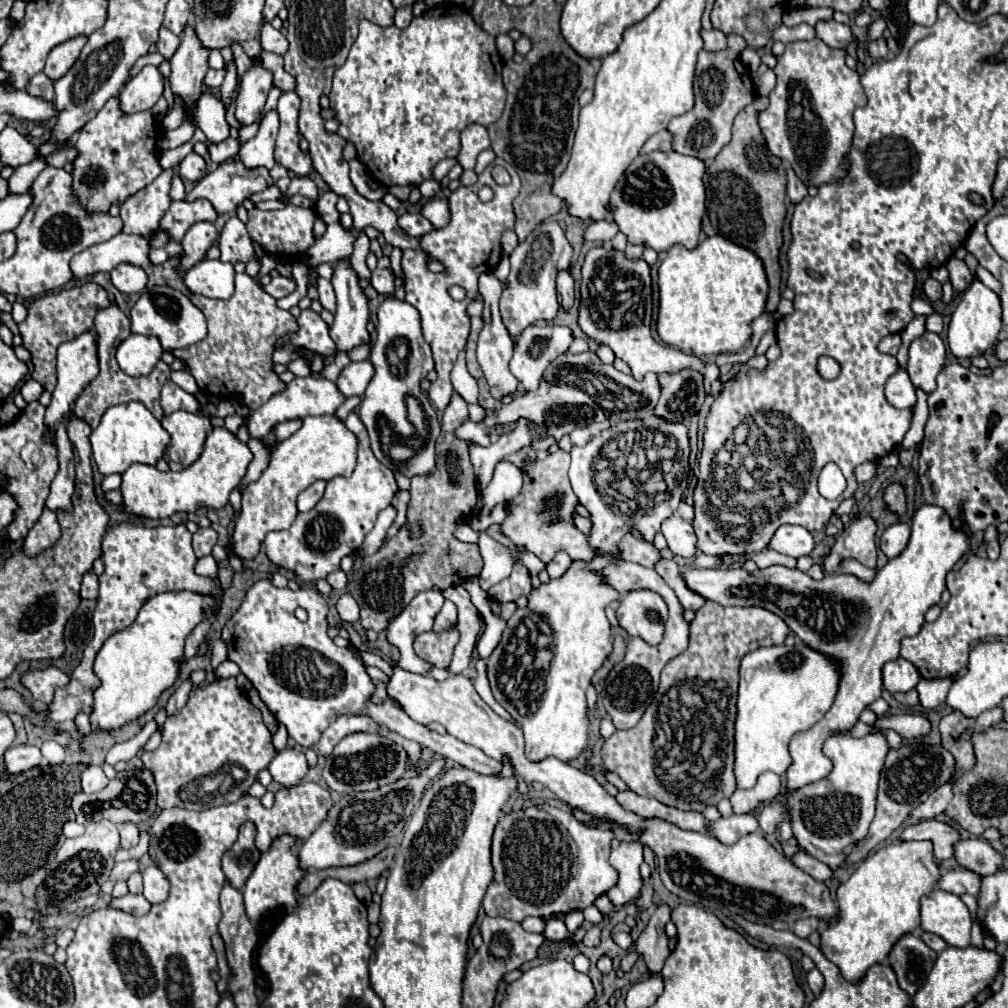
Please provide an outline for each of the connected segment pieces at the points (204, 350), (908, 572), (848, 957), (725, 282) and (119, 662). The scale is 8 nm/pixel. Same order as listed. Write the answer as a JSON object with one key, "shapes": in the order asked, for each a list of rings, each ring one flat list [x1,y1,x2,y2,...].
{"shapes":[[[236,274,236,290,228,300,212,300,200,294,190,294,190,302,200,308,208,320,208,336,188,348,170,350,170,354,184,362,198,388,208,396,222,396,224,400,238,400,250,410,266,404,274,394,286,390,286,384,274,372,272,354,276,340,298,332,298,322,288,310,280,310,276,300,262,290,258,280,248,274]],[[922,504,914,518,912,518,912,536,906,546,906,550,888,560,888,564,878,572,872,584,860,582,856,576,850,574,832,574,824,576,820,582,812,580,808,574,800,570,790,570,786,566,768,566,764,570,756,572,746,572,744,568,734,568,734,570,682,570,682,576,686,580,686,586,706,600,718,602,722,606,760,606,766,608,774,614,778,614,792,632,812,648,818,648,818,652,826,652,828,656,834,656,842,664,842,680,838,686,836,700,832,708,824,714,824,718,814,724,806,732,798,732,790,740,790,756,792,764,786,770,788,776,788,790,800,788,802,784,826,778,832,770,832,762,822,754,822,742,830,736,830,732,846,732,858,722,860,712,880,698,882,694,882,666,890,660,896,660,900,656,900,640,906,636,914,636,920,632,924,624,924,614,930,606,940,602,940,594,946,588,946,574,954,568,954,564,970,550,970,532,966,524,962,522,960,528,954,526,952,518,948,516,946,510,934,504]],[[930,840,892,842,854,870,848,882,840,884,836,898,840,916,822,932,822,946,830,962,840,966,846,980,860,980,872,964,884,962,892,946,920,926,920,898,930,894,940,880,940,866,934,862]],[[710,236,694,250,680,244,672,246,658,268,658,286,660,312,656,326,662,342,706,356,738,352,750,340,750,324,764,312,768,296,762,260,724,236]],[[162,592,146,598,142,604,138,618,124,630,114,632,104,646,100,648,94,660,94,674,100,678,100,686,94,690,94,704,90,712,90,722,96,726,96,732,110,732,130,724,148,712,160,698,164,690,168,690,180,676,180,666,184,662,184,642,190,632,204,622,214,610,218,602,214,594,198,594,198,592]]]}

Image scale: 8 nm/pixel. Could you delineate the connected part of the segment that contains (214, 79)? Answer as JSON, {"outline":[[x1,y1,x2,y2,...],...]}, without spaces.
{"outline":[[226,66,220,68,220,70,212,70,212,68,210,68,208,74,206,74,204,84,206,84,208,88,220,88,222,82,224,82,224,76,226,76]]}

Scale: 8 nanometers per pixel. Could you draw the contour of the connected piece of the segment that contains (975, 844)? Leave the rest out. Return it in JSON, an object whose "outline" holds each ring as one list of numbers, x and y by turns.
{"outline":[[966,838,966,840,960,840,956,844,954,858,966,870,972,870,972,872,976,872,980,876,990,876,1002,866,1004,854,994,850,982,838]]}

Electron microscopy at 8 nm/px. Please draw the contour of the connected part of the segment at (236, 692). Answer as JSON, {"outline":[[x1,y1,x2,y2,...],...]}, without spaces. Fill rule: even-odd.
{"outline":[[224,678,216,680,208,686,196,688,186,706,178,716,166,718,164,732,162,732,162,744,156,752,144,752,142,762,144,766,154,774,156,790,158,790,158,808,188,808,188,810,206,810,220,804,232,804,240,800,248,788,256,782,256,776,260,770,268,768,272,758,278,754,278,750,272,744,272,732,264,724,262,716,254,710,252,702,244,696,242,688,238,686,236,678],[204,778,218,778,218,788,202,788]]}

